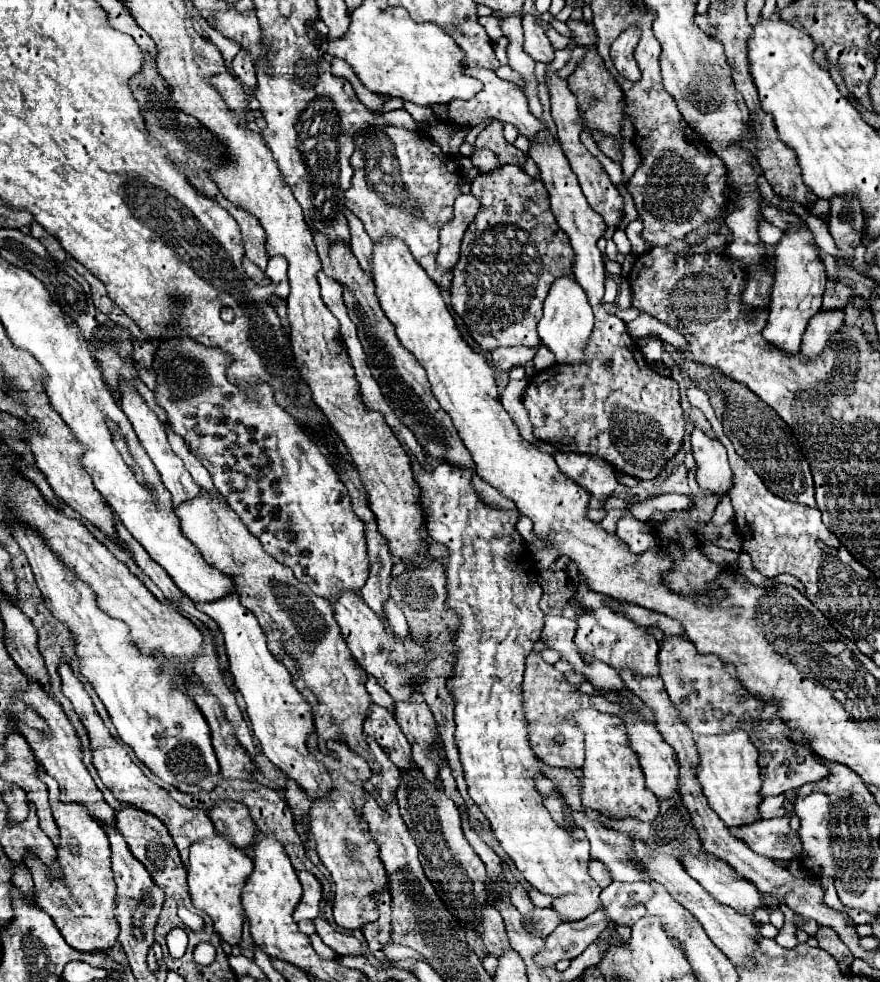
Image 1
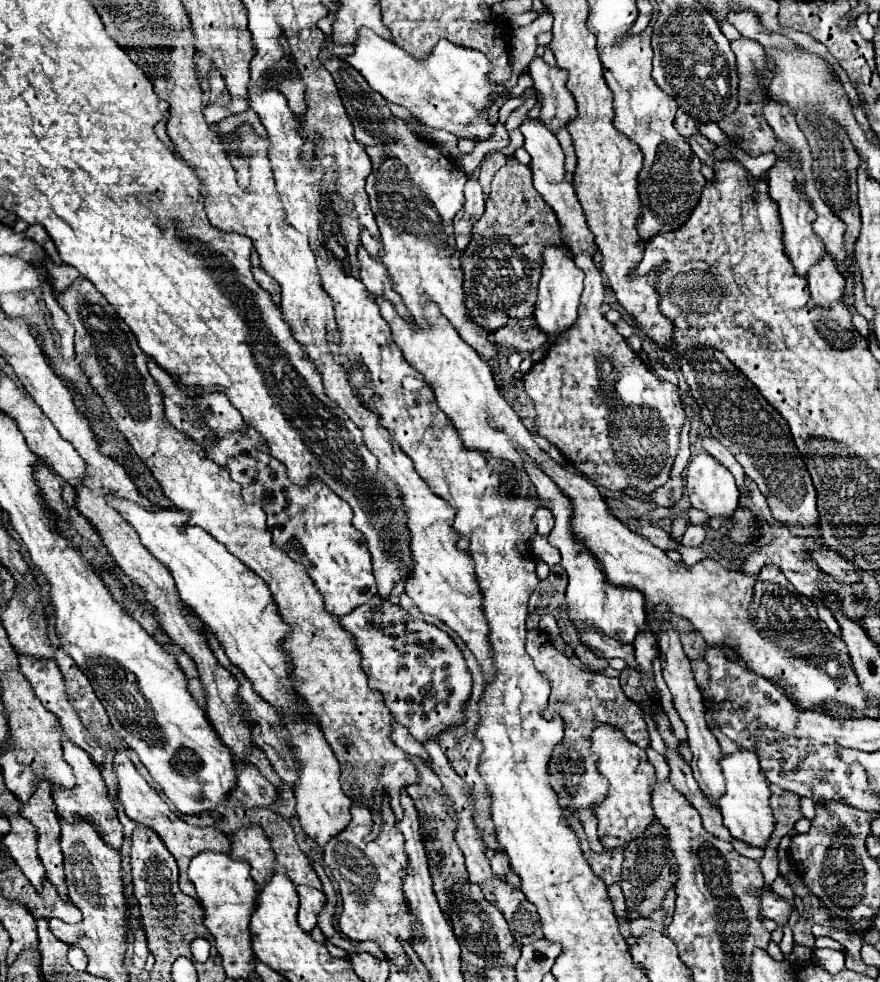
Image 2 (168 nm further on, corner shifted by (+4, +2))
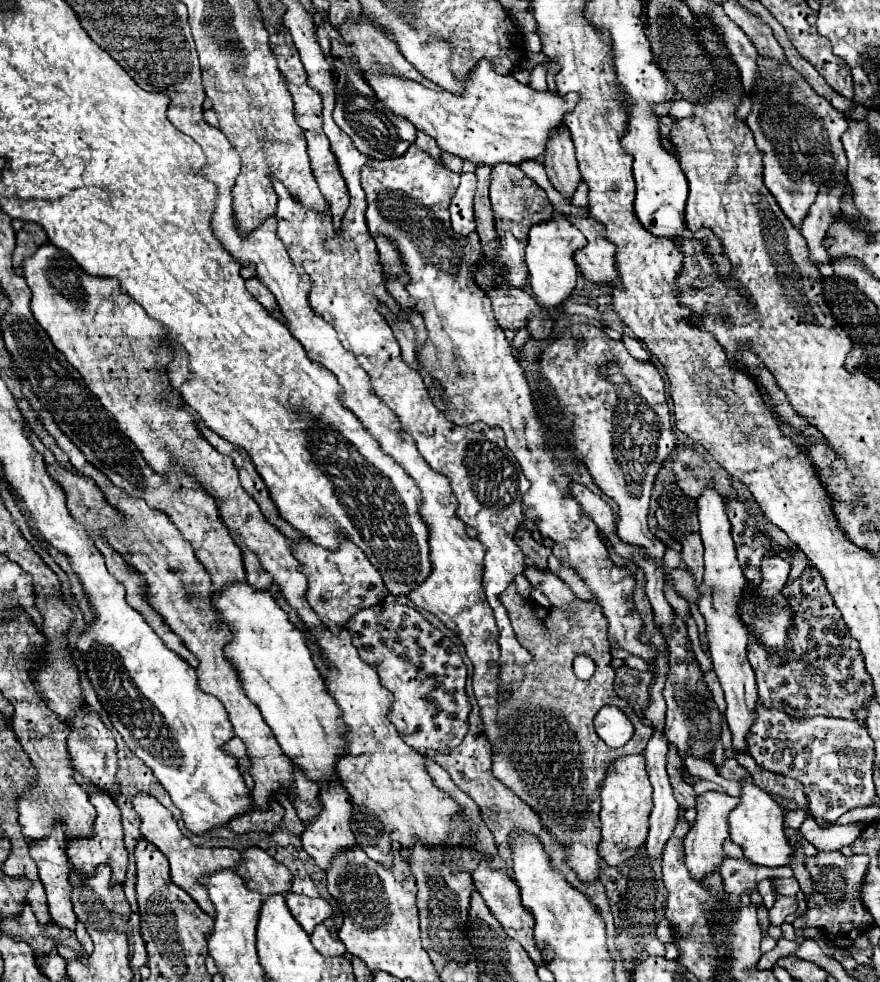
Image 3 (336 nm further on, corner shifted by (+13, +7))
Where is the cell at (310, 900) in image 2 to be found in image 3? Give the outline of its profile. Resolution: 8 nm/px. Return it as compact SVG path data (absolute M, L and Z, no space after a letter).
M288 892L284 898L286 898L286 906L290 908L290 914L308 934L312 934L314 928L322 924L326 918L330 918L332 914L330 904L322 898L308 898L294 892Z

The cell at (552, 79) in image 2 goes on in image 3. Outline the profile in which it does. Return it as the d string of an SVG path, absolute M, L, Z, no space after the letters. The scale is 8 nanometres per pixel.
M558 130L550 136L548 148L544 152L544 168L552 186L566 198L572 200L578 184L582 182L578 162L574 156L574 144L568 130Z

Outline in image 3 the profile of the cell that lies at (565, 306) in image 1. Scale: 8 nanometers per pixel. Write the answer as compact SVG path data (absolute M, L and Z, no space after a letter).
M554 214L550 220L544 220L530 230L530 238L526 246L526 264L530 270L532 294L540 306L556 308L560 306L560 302L564 302L570 296L578 278L574 252L584 246L586 246L586 238L564 214Z

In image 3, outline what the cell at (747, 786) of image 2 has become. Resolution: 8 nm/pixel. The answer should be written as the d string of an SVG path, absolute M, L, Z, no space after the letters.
M752 776L744 778L740 782L744 786L744 792L740 796L740 804L730 812L728 816L728 826L730 826L730 838L740 844L744 850L744 856L752 864L768 866L768 868L780 868L780 866L790 866L790 856L792 856L792 846L784 834L784 808L774 802L764 790L760 790Z

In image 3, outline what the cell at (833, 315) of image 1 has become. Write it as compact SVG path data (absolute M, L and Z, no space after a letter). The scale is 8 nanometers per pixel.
M822 186L818 190L814 204L810 206L808 216L804 218L804 222L800 226L800 232L808 242L808 250L810 250L812 260L830 262L828 254L824 252L822 238L824 238L828 226L832 224L834 216L840 214L840 196L842 196L842 190L838 186L832 186L832 188Z

